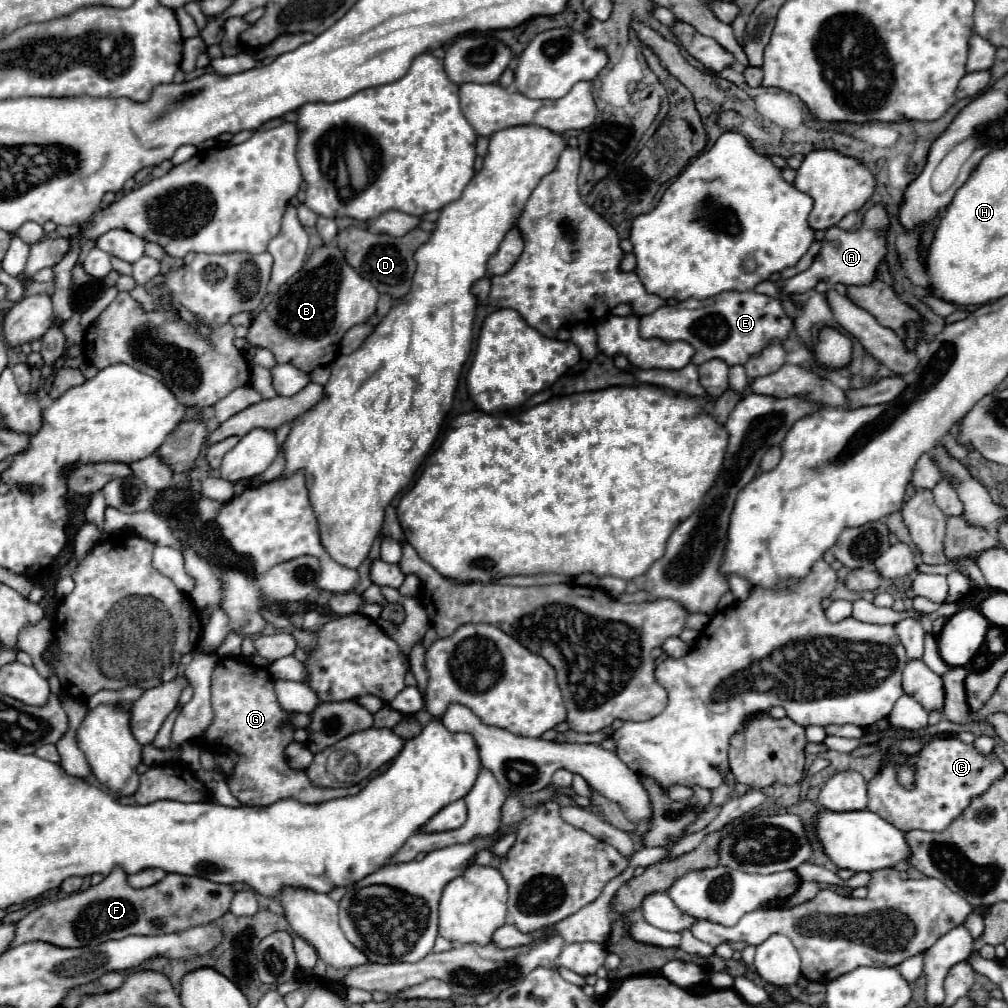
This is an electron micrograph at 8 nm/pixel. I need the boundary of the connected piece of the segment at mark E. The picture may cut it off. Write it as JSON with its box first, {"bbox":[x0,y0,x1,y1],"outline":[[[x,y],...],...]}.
{"bbox":[640,292,792,366],"outline":[[[722,292],[706,300],[684,300],[674,306],[662,306],[656,312],[640,318],[640,336],[642,338],[660,338],[666,342],[684,340],[696,354],[692,364],[700,366],[712,358],[726,362],[728,366],[746,364],[750,356],[758,356],[770,340],[786,340],[792,330],[792,318],[784,312],[780,300],[750,292]]]}

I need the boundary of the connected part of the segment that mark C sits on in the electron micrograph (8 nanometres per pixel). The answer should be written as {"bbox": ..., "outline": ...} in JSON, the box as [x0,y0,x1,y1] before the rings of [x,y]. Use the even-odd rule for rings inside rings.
{"bbox":[868,738,1006,830],"outline":[[[958,738],[932,740],[924,744],[924,748],[914,754],[910,760],[918,764],[916,786],[914,790],[906,790],[896,782],[896,762],[902,758],[892,756],[892,762],[882,766],[874,780],[868,784],[868,808],[886,822],[894,824],[898,830],[944,830],[954,818],[958,818],[970,800],[982,794],[996,778],[1006,774],[1004,764],[996,756],[982,756],[974,746],[960,742]]]}

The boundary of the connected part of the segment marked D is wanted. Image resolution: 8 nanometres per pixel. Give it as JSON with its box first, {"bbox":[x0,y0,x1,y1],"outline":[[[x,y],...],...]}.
{"bbox":[338,226,430,300],"outline":[[[348,226],[338,232],[338,248],[344,250],[346,262],[364,278],[370,280],[380,294],[390,294],[392,300],[402,300],[412,286],[412,278],[416,272],[414,252],[430,240],[430,232],[420,228],[408,232],[406,236],[392,238],[388,234],[372,234],[370,230],[362,230],[358,226]]]}

